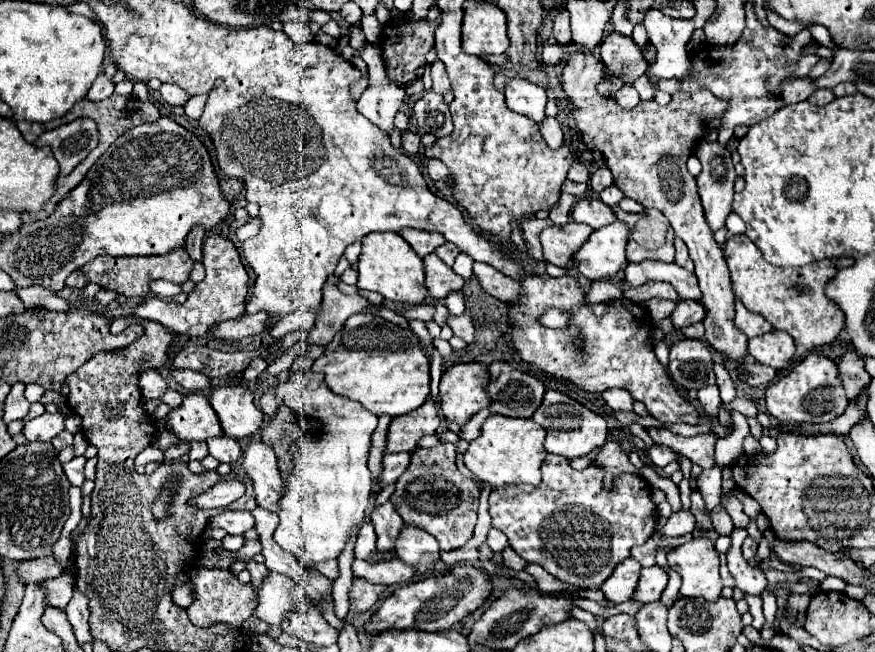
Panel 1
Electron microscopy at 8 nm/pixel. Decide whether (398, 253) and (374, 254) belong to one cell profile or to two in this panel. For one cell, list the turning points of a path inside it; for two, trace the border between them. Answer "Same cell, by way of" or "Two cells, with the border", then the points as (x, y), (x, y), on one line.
Same cell, by way of (386, 256)

